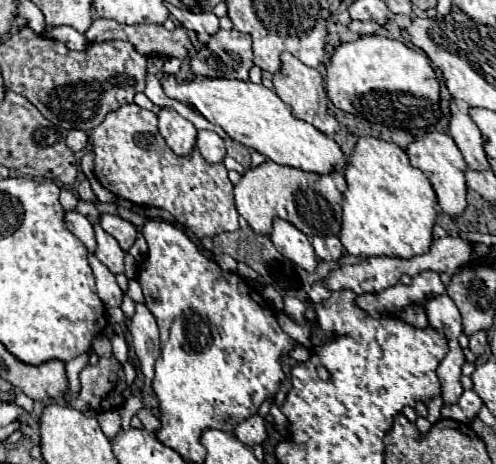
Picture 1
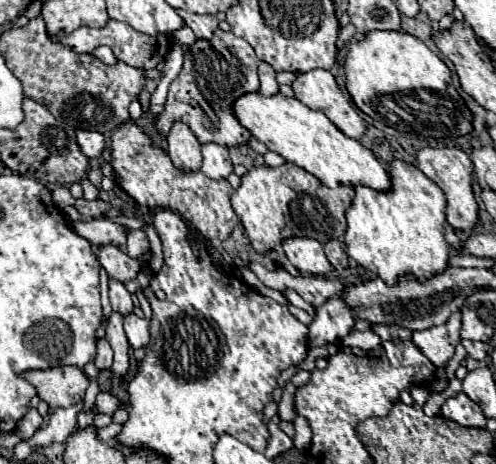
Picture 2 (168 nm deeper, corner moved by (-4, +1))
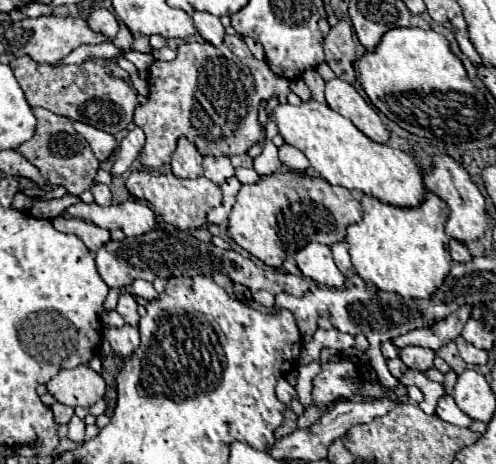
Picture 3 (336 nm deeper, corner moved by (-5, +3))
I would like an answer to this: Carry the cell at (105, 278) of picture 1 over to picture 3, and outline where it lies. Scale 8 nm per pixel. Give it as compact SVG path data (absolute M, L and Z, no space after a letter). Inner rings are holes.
M123 293L123 295L119 297L119 303L117 303L117 311L119 311L119 313L121 313L121 317L125 319L125 323L129 323L129 325L133 325L133 327L137 327L137 325L139 325L137 303L135 303L135 299L133 299L131 295Z

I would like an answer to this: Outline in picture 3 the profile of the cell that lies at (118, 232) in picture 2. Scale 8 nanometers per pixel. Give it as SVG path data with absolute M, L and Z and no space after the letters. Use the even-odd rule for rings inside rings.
M55 217L55 219L51 219L51 223L61 233L77 235L91 253L99 251L99 247L103 247L103 243L107 243L111 239L107 229L95 227L95 223L91 223L91 221L83 221L83 219L75 219L75 217L71 217L71 219Z

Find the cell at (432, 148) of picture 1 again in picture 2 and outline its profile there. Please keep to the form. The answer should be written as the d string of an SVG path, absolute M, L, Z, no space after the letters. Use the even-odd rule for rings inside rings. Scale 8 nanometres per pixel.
M424 147L418 151L416 167L430 177L446 195L446 221L460 231L470 231L476 225L478 219L478 205L472 193L472 175L474 165L466 151L460 147Z

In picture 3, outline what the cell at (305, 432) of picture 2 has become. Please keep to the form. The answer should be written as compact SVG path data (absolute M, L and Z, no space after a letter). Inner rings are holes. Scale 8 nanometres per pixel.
M311 361L307 365L299 365L297 369L297 393L299 393L299 401L303 403L303 407L313 403L311 397L311 389L313 389L313 379L321 373L321 365L319 361Z

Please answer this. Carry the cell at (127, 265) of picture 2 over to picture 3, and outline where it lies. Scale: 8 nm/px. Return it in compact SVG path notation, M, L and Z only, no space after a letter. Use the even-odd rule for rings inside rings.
M153 229L133 239L125 237L123 241L105 243L95 255L95 265L101 279L107 283L107 287L123 289L123 287L129 287L135 279L153 281L155 277L161 277L165 281L171 277L181 277L181 275L183 277L195 277L195 275L209 277L211 273L219 271L219 273L225 273L233 283L241 283L253 291L265 289L271 295L289 293L293 297L303 297L309 291L309 283L305 277L281 273L273 267L269 267L269 277L267 277L265 267L255 265L251 259L245 259L231 249L219 249L213 243L203 243L197 237L193 237L189 231L179 231L179 229L173 229L173 231L175 233L165 231L165 229Z

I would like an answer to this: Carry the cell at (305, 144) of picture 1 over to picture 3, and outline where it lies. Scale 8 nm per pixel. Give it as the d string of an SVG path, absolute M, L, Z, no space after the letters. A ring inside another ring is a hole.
M315 99L305 101L299 107L289 103L277 105L273 119L277 121L285 143L301 149L307 155L311 167L331 185L341 185L349 191L361 191L395 207L417 207L423 203L423 171L415 157L407 151L371 141L349 119L341 117L329 105L317 103Z

